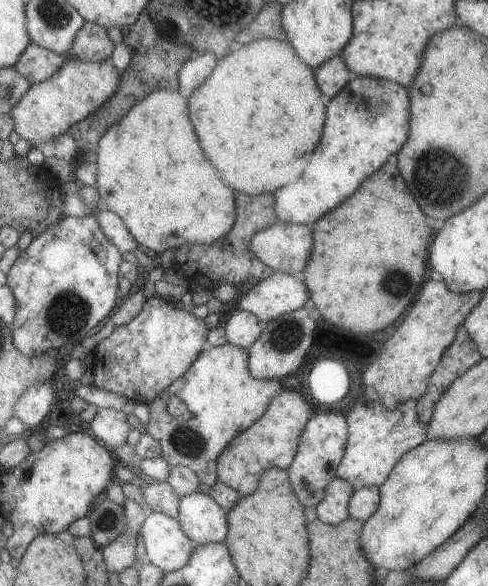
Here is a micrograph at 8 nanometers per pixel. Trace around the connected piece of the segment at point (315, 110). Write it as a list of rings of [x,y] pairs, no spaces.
[[[260,38],[220,58],[212,75],[187,100],[189,116],[202,149],[222,181],[251,196],[274,193],[278,187],[294,183],[304,173],[322,139],[327,116],[326,99],[318,87],[315,70],[302,61],[288,40],[272,38]]]

